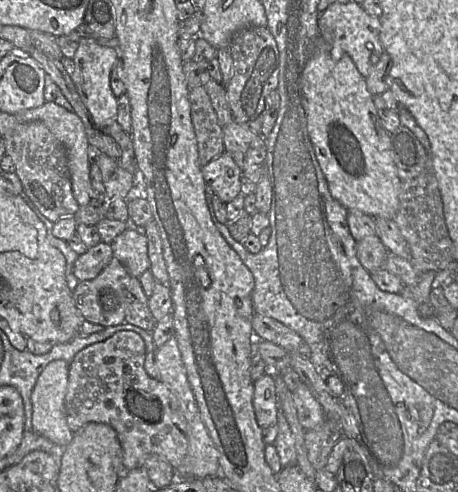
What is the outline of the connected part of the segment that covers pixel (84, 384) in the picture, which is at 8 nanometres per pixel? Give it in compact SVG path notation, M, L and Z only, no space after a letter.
M127 330L80 350L69 367L67 424L73 433L92 422L110 425L121 444L126 471L141 467L150 454L163 457L177 471L188 451L187 420L176 395L147 374L145 357L143 338Z

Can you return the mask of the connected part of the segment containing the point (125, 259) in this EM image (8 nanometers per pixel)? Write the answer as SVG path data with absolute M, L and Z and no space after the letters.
M129 226L110 244L113 255L127 269L132 277L140 277L150 268L148 241L143 227Z

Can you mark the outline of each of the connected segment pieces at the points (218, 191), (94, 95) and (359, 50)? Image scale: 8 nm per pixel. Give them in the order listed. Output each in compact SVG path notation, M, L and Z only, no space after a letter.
M226 151L201 168L206 184L210 185L215 194L225 203L232 201L241 194L241 177L243 172Z
M82 38L72 59L71 78L82 102L99 126L108 126L116 121L118 101L110 86L110 74L119 59L116 48L103 46L98 40Z
M351 1L334 3L320 13L318 29L321 37L331 46L333 60L339 60L343 54L351 57L361 75L366 79L374 70L384 48L380 41L381 21L379 17L368 14L361 4Z

